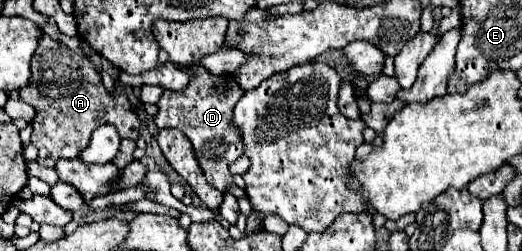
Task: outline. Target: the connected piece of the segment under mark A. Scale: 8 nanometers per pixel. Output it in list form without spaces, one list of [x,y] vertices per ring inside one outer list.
[[[43,35],[31,61],[31,73],[31,83],[19,89],[19,95],[37,111],[31,123],[31,143],[39,149],[39,165],[55,167],[57,159],[77,157],[87,147],[91,133],[103,123],[115,125],[123,139],[137,141],[139,119],[133,113],[127,95],[119,91],[115,91],[115,95],[107,93],[101,83],[101,75],[97,75],[85,55],[79,55],[49,35]]]

